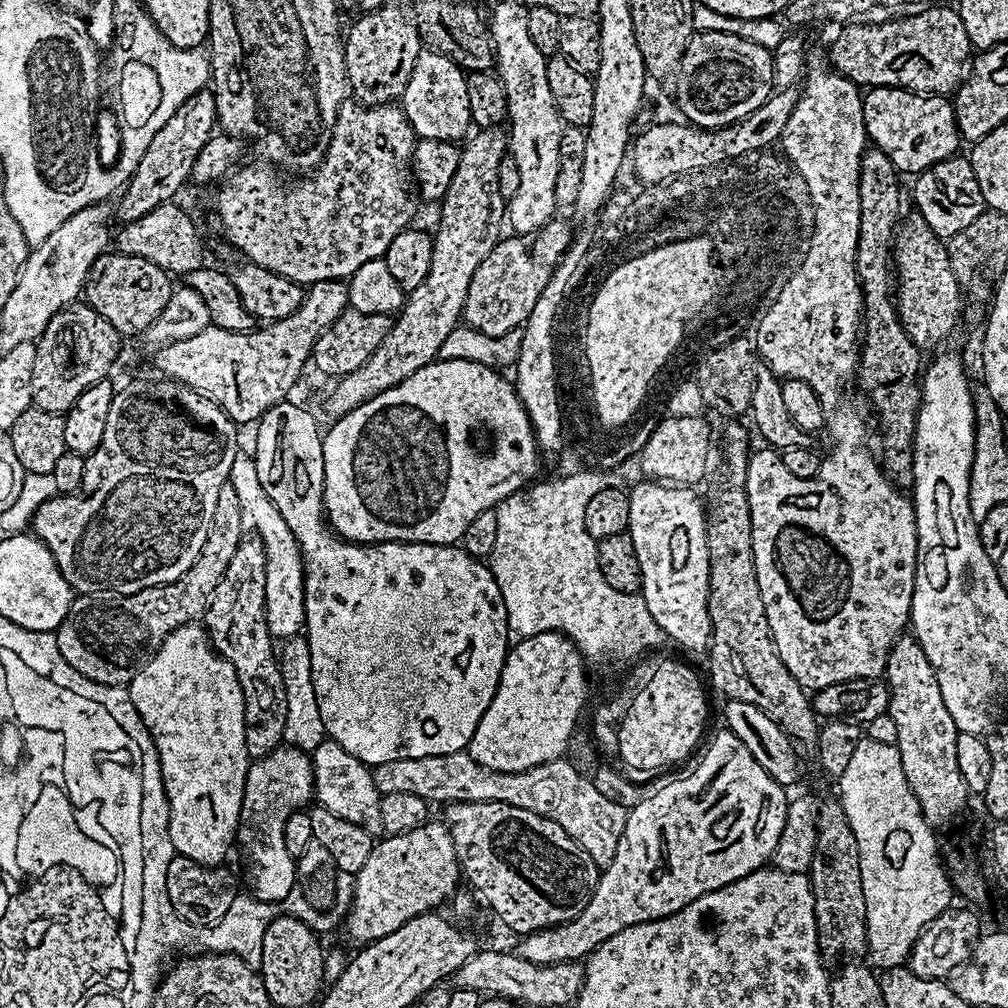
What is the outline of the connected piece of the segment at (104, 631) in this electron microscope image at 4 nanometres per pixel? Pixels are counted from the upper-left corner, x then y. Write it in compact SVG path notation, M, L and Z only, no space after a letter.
M232 483L218 490L218 502L214 505L214 516L208 526L206 542L190 570L182 574L174 582L159 584L153 588L143 588L134 594L114 596L99 594L97 596L77 595L72 601L66 618L56 627L58 650L78 674L99 684L114 684L127 686L132 683L141 668L148 663L148 657L157 652L168 633L184 624L199 621L212 601L214 590L218 590L218 582L222 582L222 574L226 574L226 566L230 566L230 558L234 558L234 550L238 550L241 540L245 539L246 529L242 522L242 506L238 506L238 494Z

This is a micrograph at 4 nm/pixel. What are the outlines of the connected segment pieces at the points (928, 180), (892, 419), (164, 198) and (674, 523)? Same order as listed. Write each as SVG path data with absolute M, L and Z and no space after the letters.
M957 154L930 166L925 172L915 177L916 185L912 188L912 196L916 199L915 211L934 230L934 234L947 238L958 234L958 230L966 230L978 214L986 211L982 198L982 189L978 186L978 178L974 178L974 166L971 159Z
M872 146L867 149L860 163L860 225L858 226L858 250L856 251L856 277L860 283L860 299L862 301L862 343L858 348L858 363L854 373L855 379L860 379L860 388L868 395L868 400L872 403L872 408L876 411L876 416L880 419L880 452L878 448L878 463L884 469L884 475L892 481L895 487L901 490L912 488L912 449L916 443L916 412L920 409L920 390L922 387L922 363L920 364L920 356L922 356L921 348L914 343L906 334L906 330L902 330L902 322L900 316L896 313L896 301L894 299L894 284L888 281L888 272L890 276L890 265L893 263L892 250L894 247L894 233L898 227L898 221L901 219L900 212L900 180L896 168L890 162L890 158L882 151L881 148Z
M208 90L193 92L186 102L182 102L182 106L178 106L178 110L174 110L174 114L170 114L166 126L154 134L150 146L146 146L131 180L119 197L121 221L142 218L158 205L171 201L176 196L175 192L184 183L189 183L194 158L198 158L198 150L206 146L216 127L215 95Z
M644 482L630 488L630 522L628 537L634 542L634 554L638 554L638 566L642 574L640 587L654 622L664 631L669 641L681 644L692 652L703 653L712 638L712 623L708 613L708 583L710 582L710 562L706 546L706 508L688 486L673 486L667 482Z

